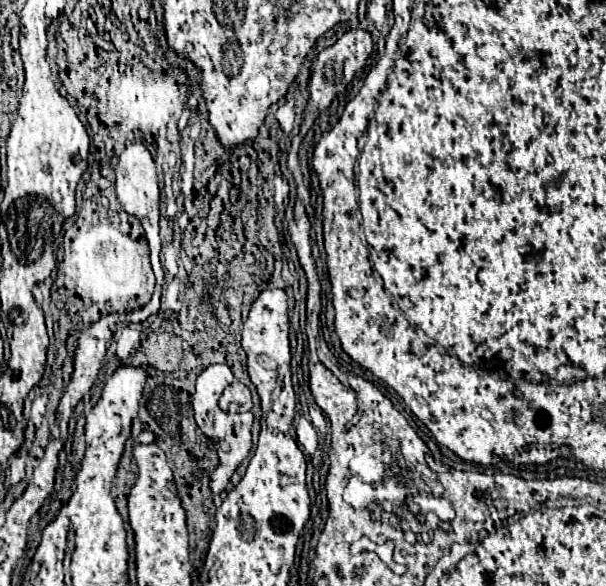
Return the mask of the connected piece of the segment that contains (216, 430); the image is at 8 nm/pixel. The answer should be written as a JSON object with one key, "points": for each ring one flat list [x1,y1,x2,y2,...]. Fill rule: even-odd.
{"points":[[212,364,197,377,196,392,194,392,194,400,192,400,196,424,208,438,214,440,214,446,220,456,220,466,214,470,214,476,212,476,212,490,216,494,220,494,226,488,230,476,234,474,238,464,248,456,248,452,252,448,250,428,254,422,254,416,250,412,248,414,224,414,224,410,220,410,220,406,218,406,218,398,220,398,222,390,232,382,234,382,234,374,226,364]]}

